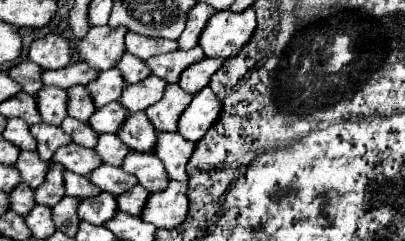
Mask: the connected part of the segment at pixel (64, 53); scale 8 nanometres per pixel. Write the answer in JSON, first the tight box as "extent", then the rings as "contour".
{"extent":[28,34,74,70],"contour":[[[48,34],[46,38],[34,40],[30,46],[28,58],[42,66],[44,70],[56,70],[64,68],[74,56],[74,48],[70,42],[58,34]]]}

